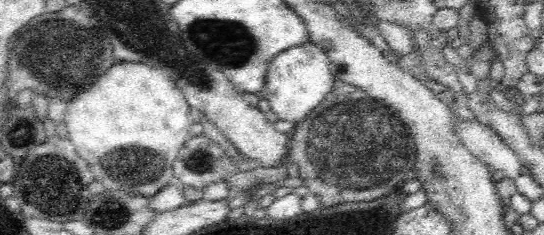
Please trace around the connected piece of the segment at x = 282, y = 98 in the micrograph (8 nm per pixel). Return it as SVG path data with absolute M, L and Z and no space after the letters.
M312 43L304 45L302 49L290 49L276 57L268 69L268 83L260 95L260 100L266 100L269 108L278 115L280 121L288 121L294 125L302 124L314 109L319 108L326 97L336 87L335 75L327 61L327 55Z

